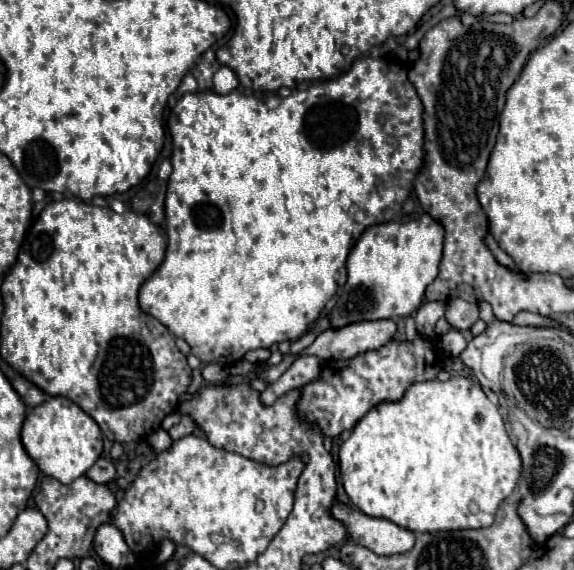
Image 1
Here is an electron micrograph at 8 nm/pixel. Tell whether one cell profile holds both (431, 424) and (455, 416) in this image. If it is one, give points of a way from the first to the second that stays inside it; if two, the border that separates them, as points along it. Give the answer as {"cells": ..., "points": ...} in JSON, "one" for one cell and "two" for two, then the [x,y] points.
{"cells":"one","points":[[444,423]]}

